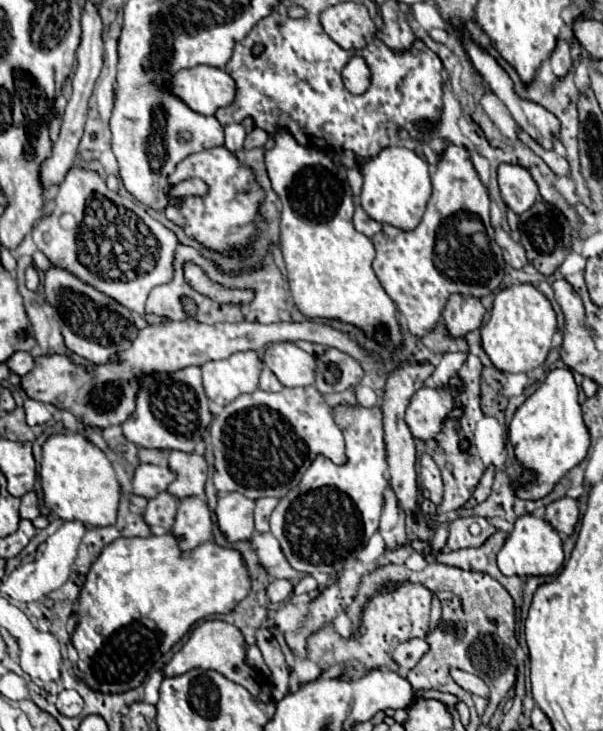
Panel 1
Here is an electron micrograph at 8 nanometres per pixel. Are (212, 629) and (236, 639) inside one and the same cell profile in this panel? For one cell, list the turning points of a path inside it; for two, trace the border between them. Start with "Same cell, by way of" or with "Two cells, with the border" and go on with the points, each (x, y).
Same cell, by way of (223, 637)

